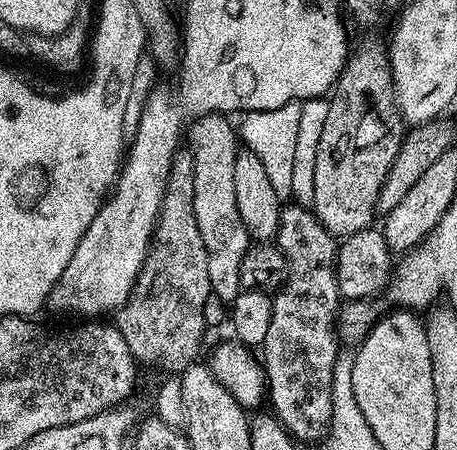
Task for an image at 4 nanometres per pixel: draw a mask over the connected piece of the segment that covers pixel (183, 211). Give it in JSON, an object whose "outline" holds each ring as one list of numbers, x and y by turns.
{"outline":[[180,150,175,154,175,161,167,179,167,189,163,195,163,205,159,211,159,221,155,223,155,235,151,241,151,249,147,252,145,270,140,272,138,278,135,279,135,288,131,292,131,299,118,312,114,313,113,323,125,338,125,342,129,342,129,350,140,365,153,364,159,368,164,368,167,374,181,374,188,366,200,359,199,351,203,348,203,332,208,331,205,322,205,298,209,298,211,295,213,293,209,282,209,258,205,254,205,242,201,242,201,230,197,230,197,214,193,214,193,154,190,150]]}

